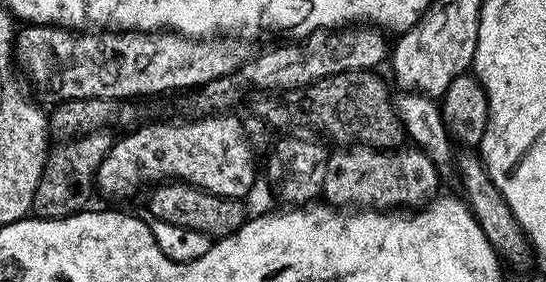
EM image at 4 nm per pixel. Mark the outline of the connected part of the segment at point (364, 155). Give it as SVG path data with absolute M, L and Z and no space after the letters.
M356 142L336 149L327 157L322 187L323 197L335 206L414 208L432 200L439 191L438 168L430 156L415 145L376 149Z

